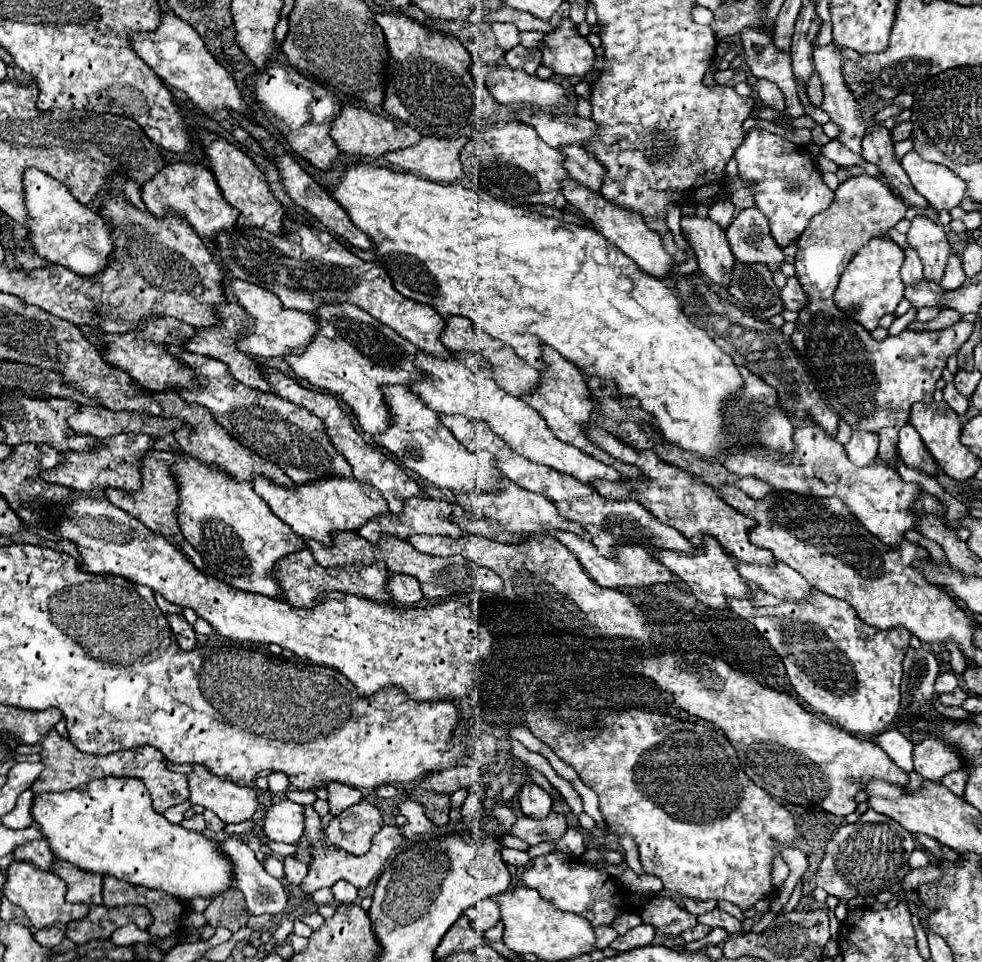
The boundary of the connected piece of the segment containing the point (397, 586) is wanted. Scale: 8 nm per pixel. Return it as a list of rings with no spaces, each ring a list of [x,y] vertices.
[[[393,574],[389,578],[389,592],[401,606],[413,606],[423,598],[419,582],[407,574]]]

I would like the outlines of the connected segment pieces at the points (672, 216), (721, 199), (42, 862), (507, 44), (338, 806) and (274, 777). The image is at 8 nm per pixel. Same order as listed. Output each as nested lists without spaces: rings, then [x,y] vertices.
[[[668,204],[667,207],[667,216],[666,216],[666,222],[670,229],[670,231],[673,234],[673,238],[676,242],[676,244],[679,247],[682,247],[684,249],[688,249],[688,245],[684,237],[681,233],[681,226],[680,226],[680,219],[681,219],[681,210],[680,207],[675,204]]]
[[[717,196],[709,208],[709,218],[717,222],[721,228],[727,228],[733,214],[735,214],[735,206],[731,204],[729,196]]]
[[[33,840],[33,842],[21,844],[21,846],[15,848],[13,856],[19,862],[33,862],[35,866],[39,866],[43,870],[49,870],[51,862],[55,858],[55,854],[51,852],[51,848],[45,840]]]
[[[495,22],[493,24],[493,32],[497,36],[497,42],[499,46],[507,52],[511,48],[515,48],[519,44],[519,30],[515,24],[501,24],[501,22]]]
[[[329,782],[327,790],[329,790],[329,806],[331,806],[333,816],[341,814],[343,810],[361,802],[361,798],[363,798],[359,790],[351,788],[347,784],[341,784],[341,782]]]
[[[273,772],[273,774],[269,774],[269,790],[271,790],[273,794],[277,794],[277,792],[285,792],[287,786],[289,786],[289,778],[287,778],[285,774],[281,774],[281,772]]]

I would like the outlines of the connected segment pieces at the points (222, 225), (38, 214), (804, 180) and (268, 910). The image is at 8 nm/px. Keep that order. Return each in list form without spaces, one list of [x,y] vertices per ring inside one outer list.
[[[183,162],[167,164],[159,174],[155,174],[153,180],[149,180],[141,188],[141,192],[145,206],[155,218],[163,218],[169,212],[177,212],[207,242],[215,242],[221,230],[231,230],[237,226],[239,212],[235,212],[235,208],[231,208],[231,204],[223,200],[215,176],[203,164],[183,164]]]
[[[29,168],[23,178],[25,186],[25,206],[29,210],[29,236],[35,244],[39,256],[53,264],[61,264],[75,274],[95,276],[103,272],[111,260],[111,250],[115,248],[111,240],[111,226],[105,224],[99,212],[93,212],[85,204],[79,204],[71,192],[51,176]]]
[[[751,128],[743,144],[735,150],[739,178],[745,180],[751,188],[755,208],[767,216],[771,236],[779,248],[785,248],[791,240],[799,238],[809,220],[817,212],[823,212],[833,200],[833,190],[823,182],[815,160],[805,152],[807,146],[797,146],[783,136],[775,136],[763,128]]]
[[[227,838],[225,850],[235,864],[237,888],[247,900],[247,910],[253,916],[279,914],[287,906],[287,896],[277,878],[265,872],[263,864],[255,858],[255,852],[237,838]]]

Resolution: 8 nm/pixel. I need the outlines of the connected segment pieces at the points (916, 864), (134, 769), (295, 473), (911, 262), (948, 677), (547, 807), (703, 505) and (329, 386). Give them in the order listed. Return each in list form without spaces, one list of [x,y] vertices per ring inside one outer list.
[[[917,848],[913,850],[913,856],[911,856],[911,868],[921,868],[921,866],[927,866],[929,864],[929,854],[925,848]]]
[[[51,730],[43,738],[43,750],[41,750],[41,762],[43,762],[43,772],[33,784],[33,794],[43,794],[43,792],[67,792],[73,788],[87,786],[91,780],[107,778],[107,776],[133,776],[143,780],[145,788],[153,796],[153,808],[163,814],[167,808],[181,804],[189,798],[189,780],[187,774],[177,774],[167,768],[163,752],[149,745],[139,746],[139,748],[129,748],[129,750],[119,750],[107,756],[99,754],[85,754],[79,752],[69,738],[63,738],[57,734],[57,730]]]
[[[167,346],[167,350],[179,356],[185,364],[189,364],[201,384],[201,388],[197,390],[177,390],[179,396],[185,402],[205,406],[235,440],[239,440],[261,458],[277,464],[291,480],[295,480],[297,486],[327,478],[353,478],[351,464],[347,464],[347,460],[343,460],[343,456],[335,452],[335,446],[331,444],[331,440],[327,440],[327,430],[323,428],[323,422],[317,416],[311,416],[307,408],[299,408],[283,400],[281,396],[265,394],[261,390],[239,384],[239,380],[235,380],[231,372],[227,372],[223,364],[219,364],[219,360],[211,360],[209,356],[199,356],[193,352],[183,352],[181,346]]]
[[[911,246],[905,248],[905,262],[901,268],[901,280],[905,286],[915,286],[923,280],[923,264]]]
[[[943,672],[939,674],[937,682],[935,682],[935,692],[937,694],[945,694],[945,692],[953,692],[959,686],[959,680],[953,672]]]
[[[525,784],[519,792],[519,804],[521,804],[521,810],[525,816],[529,816],[533,820],[543,820],[551,812],[553,800],[537,784]]]
[[[593,426],[593,428],[587,430],[587,434],[591,436],[591,440],[599,448],[609,452],[613,458],[619,458],[619,460],[623,460],[627,464],[635,464],[649,478],[649,482],[641,482],[641,480],[625,480],[621,484],[599,482],[597,484],[599,494],[603,494],[605,498],[613,498],[613,500],[635,500],[635,502],[643,504],[655,518],[659,518],[661,522],[673,526],[683,536],[687,536],[687,540],[695,548],[703,548],[703,538],[713,536],[737,560],[753,562],[753,564],[765,564],[765,566],[771,566],[775,562],[775,558],[773,558],[773,554],[769,550],[763,550],[763,548],[749,542],[749,530],[757,522],[753,518],[743,516],[741,512],[737,512],[729,504],[725,504],[703,482],[691,480],[691,476],[687,472],[683,472],[683,470],[679,470],[679,468],[675,468],[671,464],[665,464],[663,460],[657,460],[655,452],[635,452],[633,448],[625,446],[621,440],[617,440],[609,432],[605,432],[603,428]]]
[[[323,304],[315,318],[321,324],[319,334],[301,356],[287,356],[285,362],[309,384],[339,394],[353,408],[367,434],[387,430],[391,416],[387,416],[387,404],[383,404],[383,386],[423,382],[427,376],[413,362],[421,348],[353,304]]]

